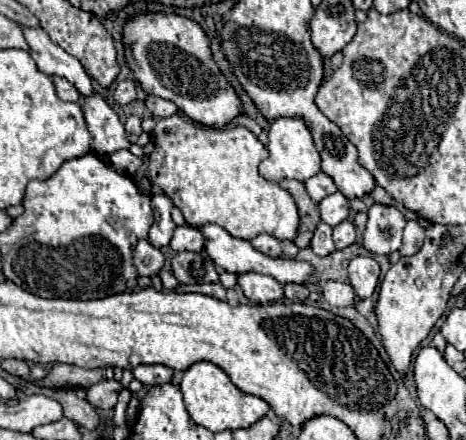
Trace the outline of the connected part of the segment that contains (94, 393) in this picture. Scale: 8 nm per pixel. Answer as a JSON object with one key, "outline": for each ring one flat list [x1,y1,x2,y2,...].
{"outline":[[101,380,97,384,93,384,91,388,87,388,87,400,95,406,95,408,103,408,103,410,109,410,109,408,115,408,117,404,117,394,121,390,120,382,117,380]]}

